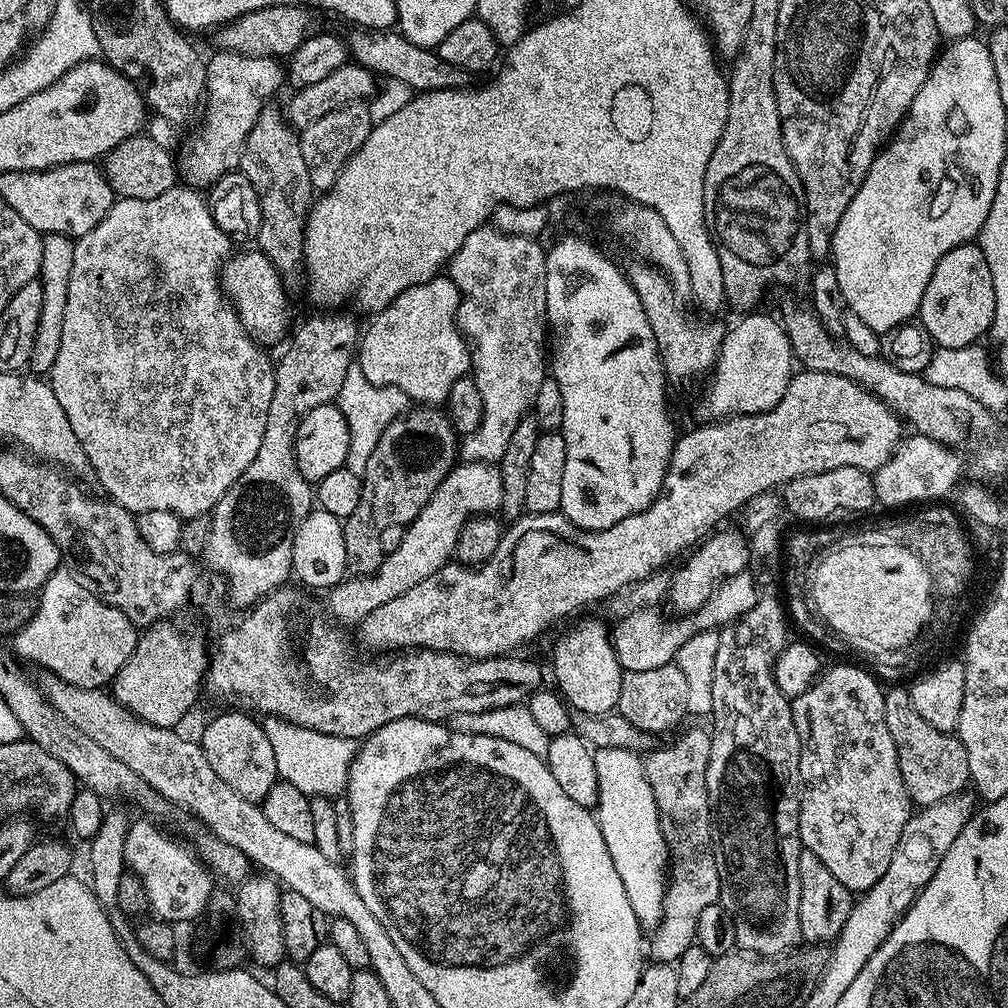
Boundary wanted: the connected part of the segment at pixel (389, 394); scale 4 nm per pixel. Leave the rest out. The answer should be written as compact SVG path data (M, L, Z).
M353 366L346 374L346 382L342 382L342 390L338 397L338 407L346 418L346 424L350 426L350 454L347 467L354 470L354 474L363 477L366 470L366 462L370 462L370 454L374 454L374 448L378 446L378 440L398 417L404 415L410 407L408 396L402 390L394 386L378 386L366 378L360 367Z

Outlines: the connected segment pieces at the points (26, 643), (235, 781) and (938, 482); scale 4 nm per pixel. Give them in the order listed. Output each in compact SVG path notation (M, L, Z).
M57 570L40 589L35 601L36 613L14 637L16 652L68 684L103 689L111 685L130 658L138 629L122 610L106 603L79 575L71 576L64 571Z
M224 712L214 717L198 736L198 743L214 774L218 774L234 794L242 794L251 804L260 804L266 794L270 794L270 786L277 782L278 762L274 762L274 749L266 738L263 723L255 715L244 712Z
M912 434L909 440L908 437L901 439L892 457L874 473L877 501L881 505L939 501L939 496L946 495L956 483L961 483L960 456L957 449L919 434Z

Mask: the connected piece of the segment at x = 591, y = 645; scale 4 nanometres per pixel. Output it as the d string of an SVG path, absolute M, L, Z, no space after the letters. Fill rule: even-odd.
M584 620L581 624L574 625L557 642L556 649L552 652L552 672L556 675L555 687L567 700L569 708L591 716L606 716L616 708L618 694L622 690L622 678L626 675L616 657L609 625L604 625L600 620Z

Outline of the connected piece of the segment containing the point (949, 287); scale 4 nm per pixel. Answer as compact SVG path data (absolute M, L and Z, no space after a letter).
M979 243L963 244L946 254L934 266L930 282L926 282L926 294L922 294L919 323L931 334L933 341L941 348L969 348L981 338L989 335L994 318L994 278L990 278L990 266L986 266L986 254L982 254Z

